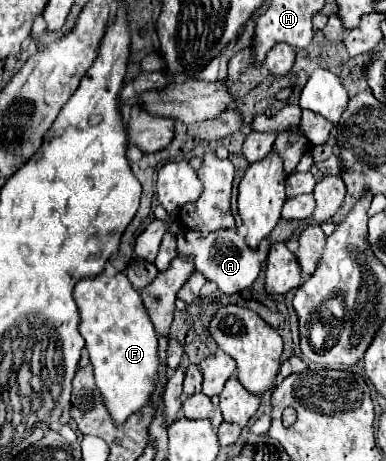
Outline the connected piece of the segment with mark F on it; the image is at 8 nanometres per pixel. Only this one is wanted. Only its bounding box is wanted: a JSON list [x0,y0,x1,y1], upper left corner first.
[75,274,159,426]

